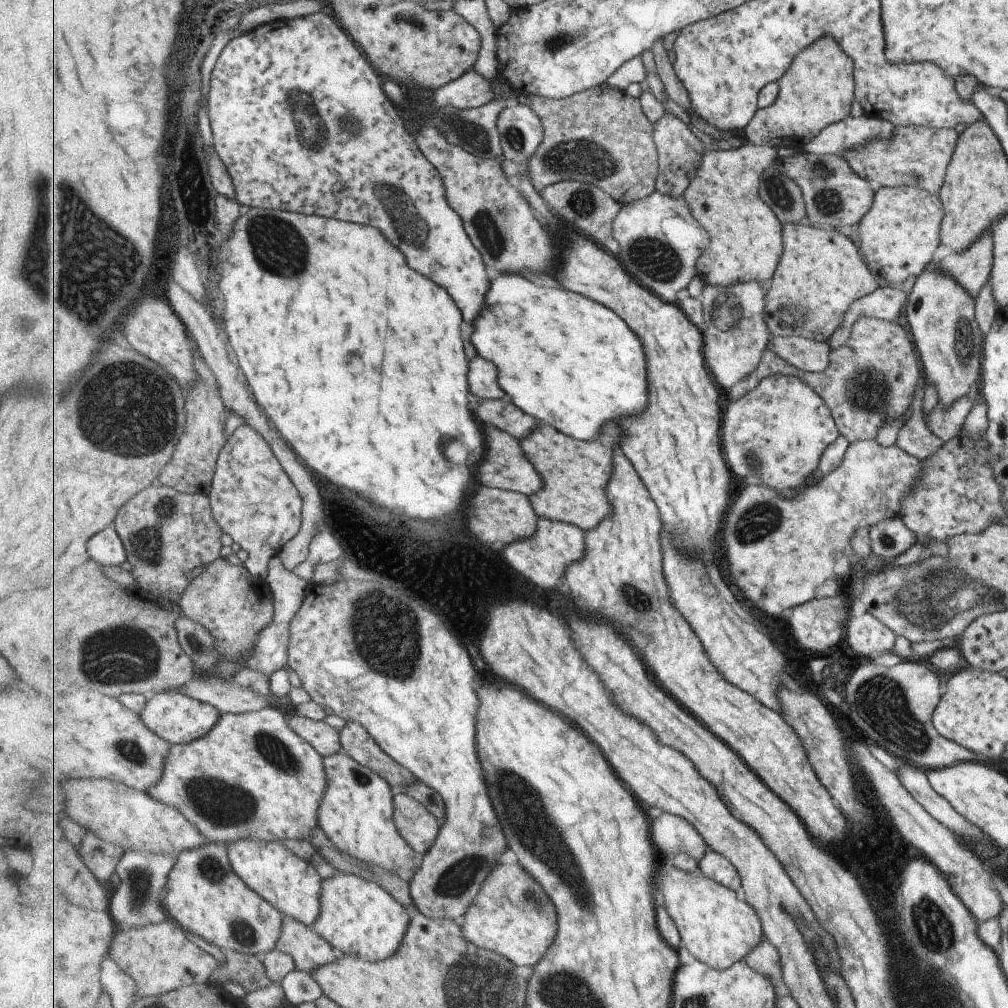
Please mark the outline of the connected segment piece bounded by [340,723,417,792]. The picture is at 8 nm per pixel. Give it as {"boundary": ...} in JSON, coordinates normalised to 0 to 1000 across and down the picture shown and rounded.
{"boundary":[[[344,717],[337,724],[339,740],[348,752],[379,769],[393,786],[413,775],[411,768],[376,740],[359,718]]]}

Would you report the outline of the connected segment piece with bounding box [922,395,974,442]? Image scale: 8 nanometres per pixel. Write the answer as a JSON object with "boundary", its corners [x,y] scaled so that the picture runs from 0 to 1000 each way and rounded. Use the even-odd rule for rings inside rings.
{"boundary":[[[960,392],[947,396],[938,406],[930,400],[928,405],[917,411],[915,416],[926,433],[939,438],[952,429],[965,399],[966,394]]]}

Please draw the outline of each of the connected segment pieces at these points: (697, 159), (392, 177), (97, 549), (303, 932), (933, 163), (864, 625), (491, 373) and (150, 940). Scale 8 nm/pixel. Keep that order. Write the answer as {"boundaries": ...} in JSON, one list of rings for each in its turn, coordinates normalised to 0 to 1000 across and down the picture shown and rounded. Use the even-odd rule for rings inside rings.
{"boundaries":[[[[661,110],[661,112],[649,122],[649,138],[653,146],[653,169],[652,187],[654,190],[669,195],[675,195],[691,175],[693,165],[696,162],[696,149],[701,145],[688,133],[686,125],[680,123],[676,117]]],[[[323,12],[273,21],[240,34],[237,38],[232,38],[218,54],[213,69],[210,71],[206,111],[211,143],[230,175],[234,187],[234,198],[244,207],[247,205],[279,207],[279,200],[281,200],[281,208],[330,214],[336,218],[358,220],[361,223],[371,224],[384,234],[385,239],[388,239],[394,246],[397,246],[397,249],[400,249],[400,252],[403,252],[410,268],[414,268],[420,274],[442,286],[454,301],[462,319],[468,321],[469,318],[473,318],[477,314],[478,308],[482,306],[482,292],[485,291],[489,272],[483,267],[478,249],[471,244],[469,237],[463,232],[460,218],[444,201],[442,185],[438,172],[428,163],[423,153],[420,153],[415,144],[415,138],[406,133],[406,129],[402,127],[402,121],[396,115],[394,104],[380,91],[378,77],[372,73],[370,65],[362,60],[361,52],[358,52],[350,44],[348,36],[342,34],[337,25],[333,18],[326,17]],[[346,118],[352,118],[357,123],[357,131],[353,134],[345,132],[339,126],[339,121]]],[[[110,522],[97,528],[88,538],[89,554],[102,563],[115,563],[127,557],[123,538],[118,534],[116,526]]],[[[285,909],[274,940],[292,950],[295,963],[307,966],[336,952],[336,945],[320,928],[302,915]]],[[[889,125],[881,138],[858,138],[857,142],[838,148],[835,156],[849,174],[858,177],[867,187],[901,185],[930,193],[949,136],[945,127]]],[[[865,609],[842,610],[835,625],[838,637],[850,651],[863,653],[884,647],[888,630]]],[[[473,351],[466,358],[465,374],[469,393],[475,397],[499,395],[502,387],[494,378],[495,373],[494,363]]],[[[174,914],[137,922],[117,922],[109,950],[134,971],[140,989],[166,986],[183,978],[208,976],[218,959],[213,948],[188,933],[184,922]]]]}

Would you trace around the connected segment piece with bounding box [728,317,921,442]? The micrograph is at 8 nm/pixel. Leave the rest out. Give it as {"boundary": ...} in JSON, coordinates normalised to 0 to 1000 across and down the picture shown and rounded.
{"boundary":[[[850,314],[845,319],[843,335],[837,342],[829,346],[823,345],[821,364],[814,371],[788,364],[763,344],[757,350],[753,365],[722,388],[724,397],[737,395],[765,372],[783,372],[801,380],[819,400],[834,432],[846,438],[866,436],[876,418],[893,414],[897,410],[902,404],[908,380],[914,372],[914,361],[904,333],[888,318]]]}

